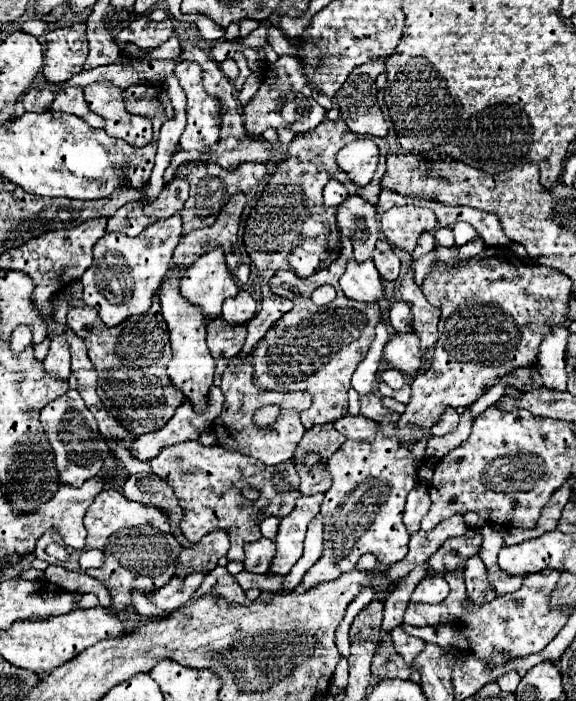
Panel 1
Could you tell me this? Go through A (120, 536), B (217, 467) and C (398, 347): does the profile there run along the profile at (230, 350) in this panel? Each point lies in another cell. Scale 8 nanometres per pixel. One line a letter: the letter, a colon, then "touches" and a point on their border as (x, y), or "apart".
A: apart
B: apart
C: apart

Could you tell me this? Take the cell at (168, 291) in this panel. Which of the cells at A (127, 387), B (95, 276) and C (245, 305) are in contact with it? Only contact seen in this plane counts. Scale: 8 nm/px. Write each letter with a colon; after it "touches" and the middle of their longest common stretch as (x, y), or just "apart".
A: touches (170, 349)
B: touches (163, 280)
C: apart

